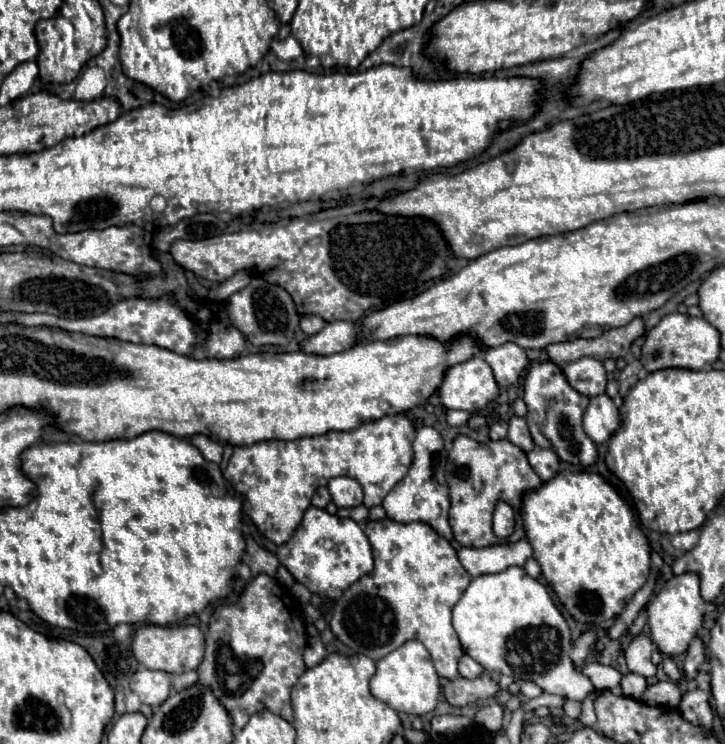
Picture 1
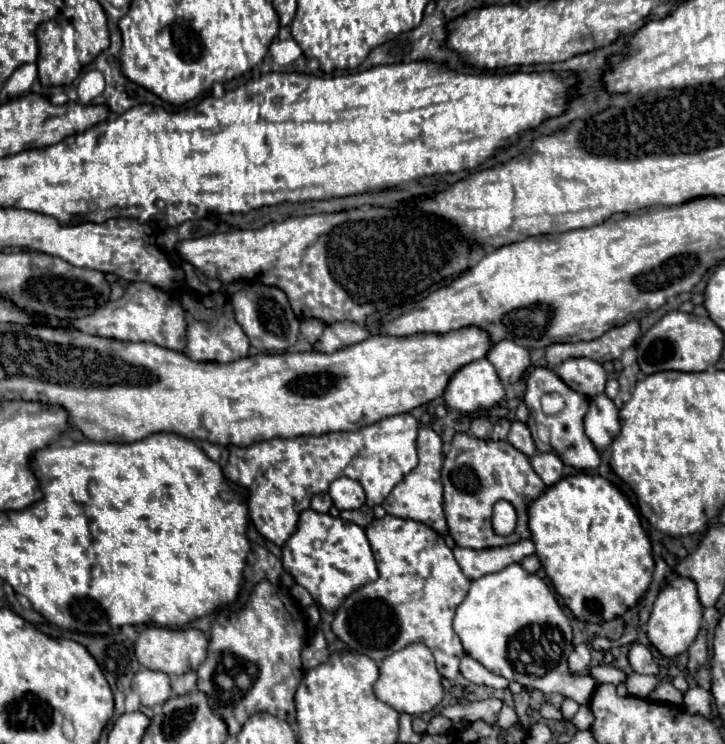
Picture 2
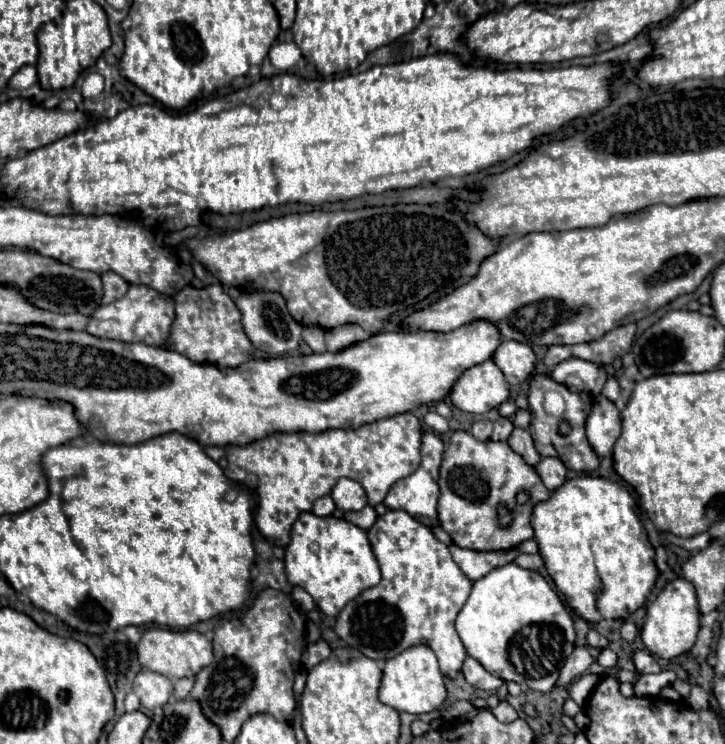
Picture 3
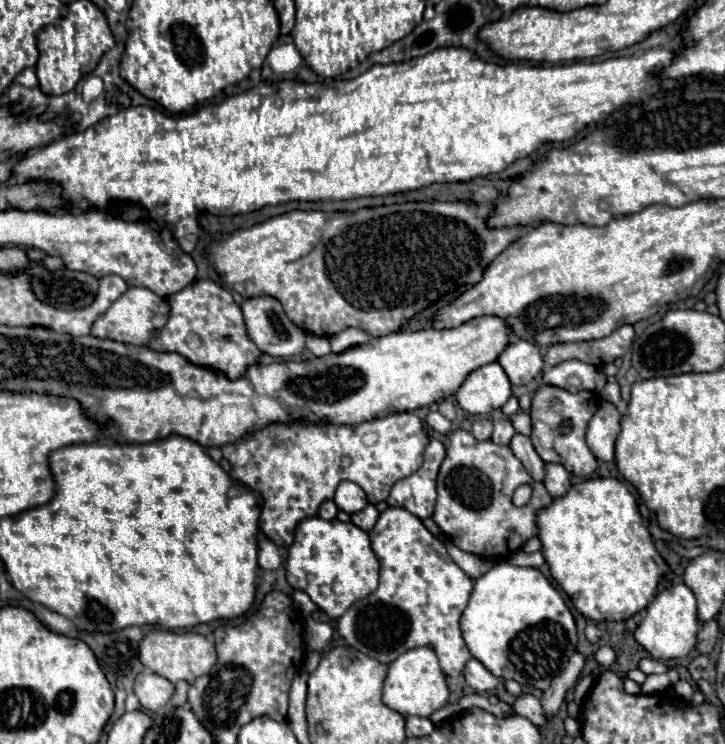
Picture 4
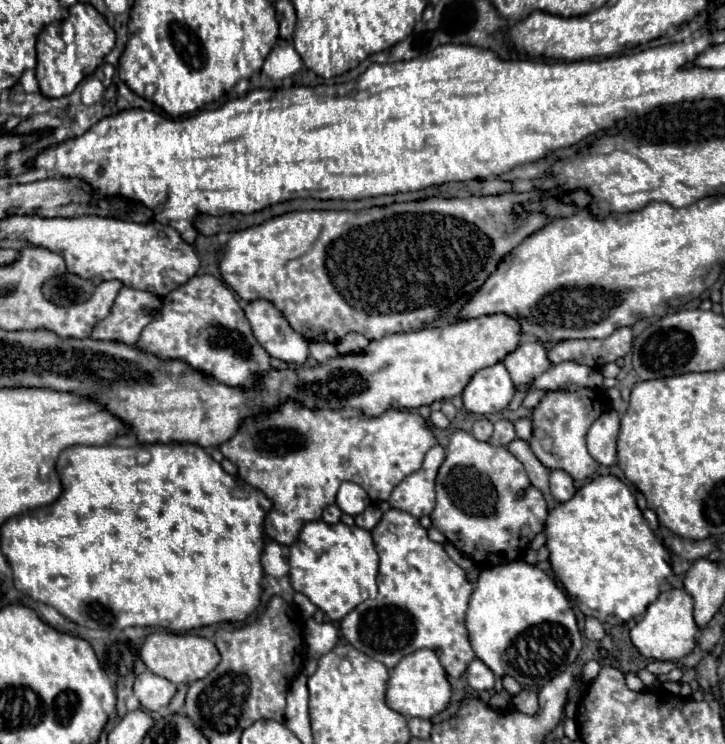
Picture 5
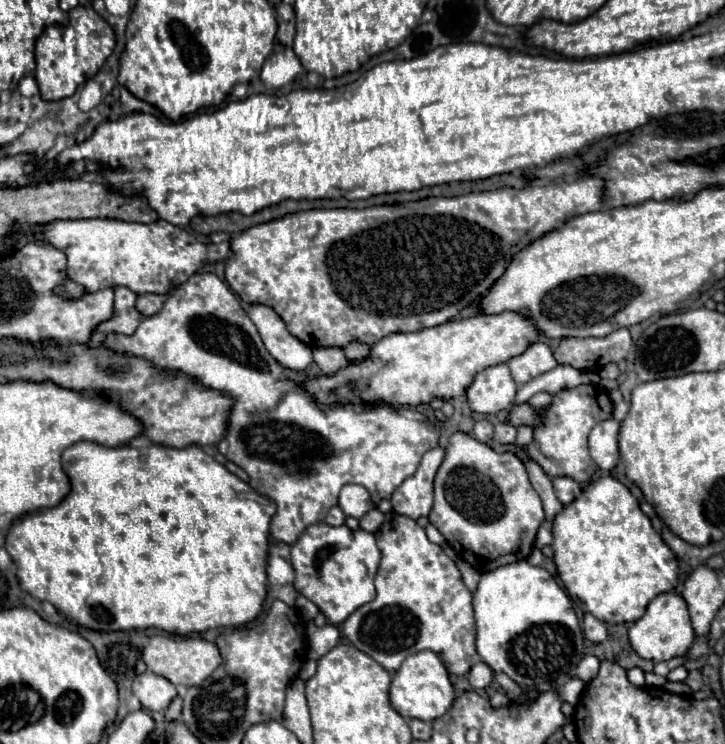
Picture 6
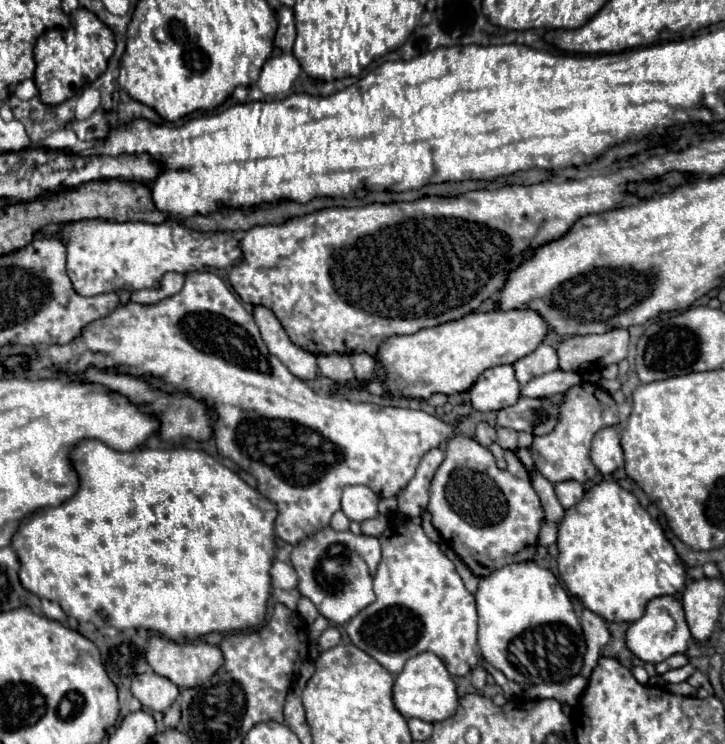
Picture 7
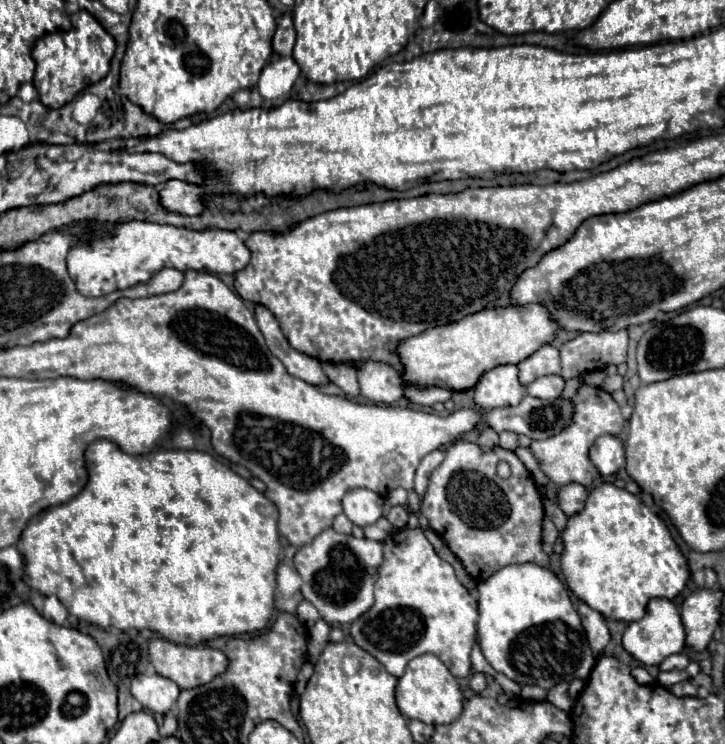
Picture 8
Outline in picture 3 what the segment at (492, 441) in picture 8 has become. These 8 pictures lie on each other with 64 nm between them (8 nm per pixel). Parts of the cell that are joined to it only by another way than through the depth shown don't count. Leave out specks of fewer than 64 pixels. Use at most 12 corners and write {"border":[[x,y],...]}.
{"border":[[474,422],[472,436],[488,440],[492,434],[492,422]]}

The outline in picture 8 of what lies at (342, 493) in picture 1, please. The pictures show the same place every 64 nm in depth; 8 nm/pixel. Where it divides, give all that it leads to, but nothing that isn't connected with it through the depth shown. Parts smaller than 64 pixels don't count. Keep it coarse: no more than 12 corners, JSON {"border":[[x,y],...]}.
{"border":[[358,488],[344,496],[344,514],[356,526],[384,516],[384,498]]}

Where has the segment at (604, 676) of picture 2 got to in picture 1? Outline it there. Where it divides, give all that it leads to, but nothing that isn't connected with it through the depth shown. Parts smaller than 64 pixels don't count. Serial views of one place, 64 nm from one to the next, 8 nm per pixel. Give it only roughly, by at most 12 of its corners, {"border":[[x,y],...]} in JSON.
{"border":[[584,664],[582,674],[596,690],[618,686],[622,674],[616,668]]}

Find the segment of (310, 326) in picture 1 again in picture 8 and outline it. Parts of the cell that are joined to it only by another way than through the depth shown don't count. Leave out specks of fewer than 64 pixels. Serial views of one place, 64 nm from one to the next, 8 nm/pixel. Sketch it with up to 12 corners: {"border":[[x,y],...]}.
{"border":[[322,364],[328,378],[348,396],[358,396],[356,368],[348,364]]}

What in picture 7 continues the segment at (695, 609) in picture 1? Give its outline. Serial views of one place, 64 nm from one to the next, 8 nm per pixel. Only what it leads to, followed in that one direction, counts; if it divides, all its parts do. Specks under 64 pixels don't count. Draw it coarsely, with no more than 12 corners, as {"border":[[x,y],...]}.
{"border":[[672,596],[648,602],[626,646],[658,664],[684,654],[690,630]]}

